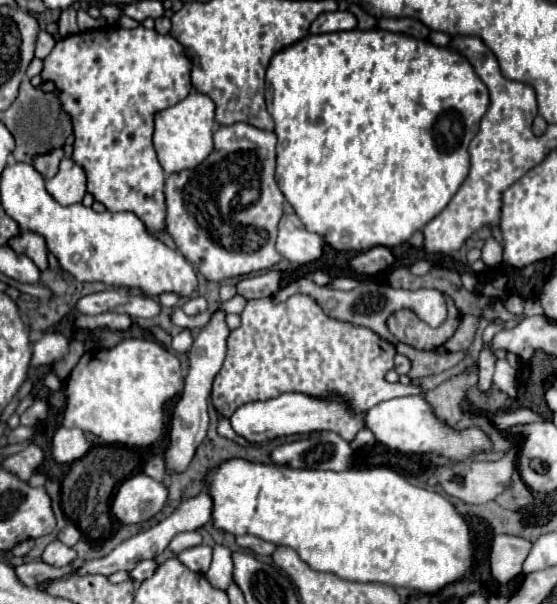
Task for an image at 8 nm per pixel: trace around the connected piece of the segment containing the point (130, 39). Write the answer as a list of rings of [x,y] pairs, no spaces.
[[[118,25],[102,29],[106,31],[84,31],[58,41],[52,53],[44,59],[44,69],[40,75],[44,83],[52,81],[56,85],[54,95],[60,101],[60,107],[72,119],[76,137],[72,159],[86,173],[88,193],[106,205],[108,211],[134,213],[144,223],[148,233],[162,233],[166,231],[166,175],[152,145],[154,115],[190,95],[192,61],[186,57],[186,49],[172,35],[160,35],[142,25],[136,29],[124,29]]]

